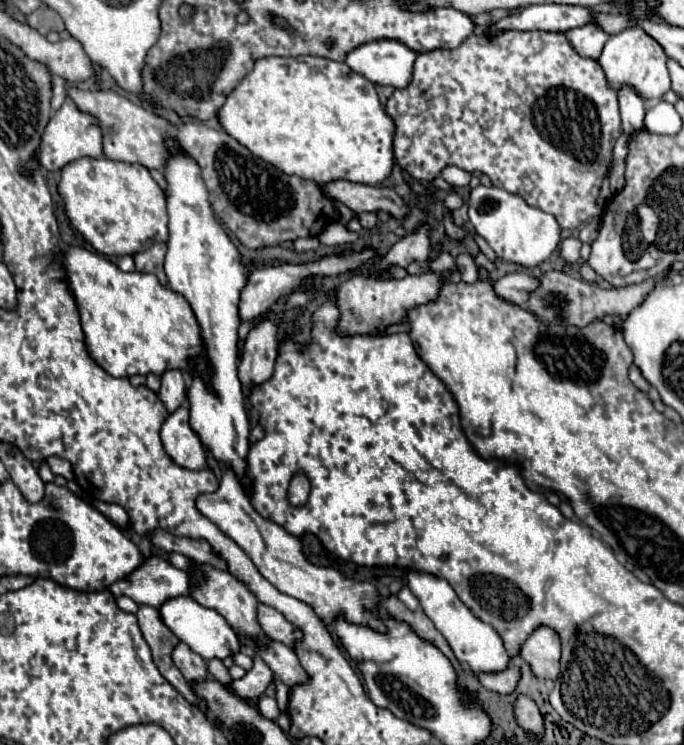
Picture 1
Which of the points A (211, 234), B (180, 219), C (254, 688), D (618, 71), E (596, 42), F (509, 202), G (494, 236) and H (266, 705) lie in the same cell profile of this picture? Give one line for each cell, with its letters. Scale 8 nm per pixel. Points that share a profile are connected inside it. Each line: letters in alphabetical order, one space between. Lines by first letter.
A B
C
D
E
F G
H

